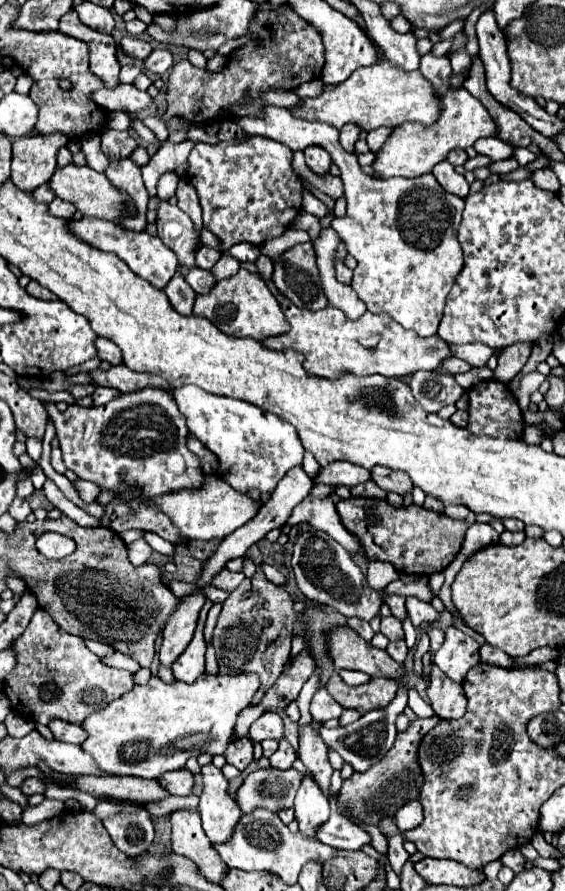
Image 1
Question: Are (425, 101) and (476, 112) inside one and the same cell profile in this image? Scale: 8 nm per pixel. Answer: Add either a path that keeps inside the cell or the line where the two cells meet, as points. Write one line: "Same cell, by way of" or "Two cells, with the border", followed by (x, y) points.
Two cells, with the border (394, 129), (406, 123), (431, 125), (439, 117), (439, 112), (441, 111), (439, 99), (432, 89), (431, 83), (420, 73), (419, 69)

